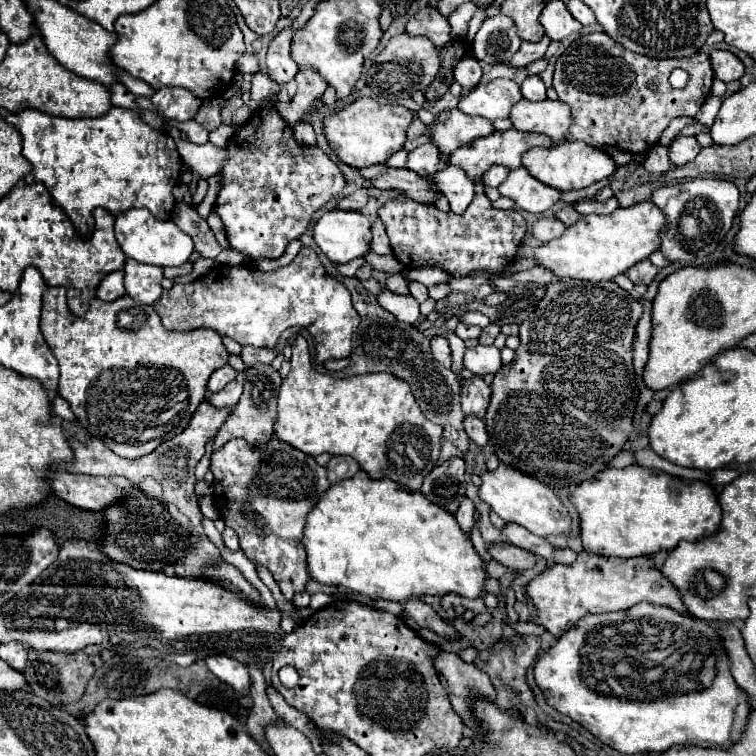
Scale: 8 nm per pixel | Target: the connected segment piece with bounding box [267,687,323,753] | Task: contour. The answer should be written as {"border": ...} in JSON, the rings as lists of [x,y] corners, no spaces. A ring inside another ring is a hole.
{"border":[[[269,687],[267,693],[269,693],[269,699],[271,699],[273,709],[277,711],[279,719],[281,719],[283,723],[287,723],[287,725],[297,727],[299,731],[303,731],[303,733],[309,737],[315,753],[321,753],[323,749],[321,749],[321,741],[319,741],[319,737],[317,737],[317,733],[315,733],[315,725],[313,725],[301,711],[297,711],[295,707],[289,707],[289,705],[285,703],[285,699],[281,699],[279,691],[275,691],[273,687]]]}

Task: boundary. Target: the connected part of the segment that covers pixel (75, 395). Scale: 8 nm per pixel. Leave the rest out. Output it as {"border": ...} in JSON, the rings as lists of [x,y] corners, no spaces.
{"border":[[[47,287],[43,293],[41,333],[59,363],[59,397],[69,403],[77,421],[93,437],[101,439],[119,457],[133,461],[153,453],[163,441],[185,431],[191,415],[205,399],[211,373],[227,365],[229,357],[219,333],[213,329],[167,331],[151,305],[141,305],[129,295],[123,295],[113,303],[93,299],[87,313],[77,317],[67,309],[65,289]]]}

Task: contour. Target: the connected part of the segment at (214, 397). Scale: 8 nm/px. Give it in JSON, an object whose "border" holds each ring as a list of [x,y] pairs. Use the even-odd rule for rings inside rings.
{"border":[[[239,373],[239,375],[237,375],[229,385],[225,385],[221,391],[207,395],[207,401],[209,401],[213,407],[217,407],[217,409],[233,407],[233,405],[239,401],[239,397],[241,397],[243,383],[245,383],[245,373]]]}

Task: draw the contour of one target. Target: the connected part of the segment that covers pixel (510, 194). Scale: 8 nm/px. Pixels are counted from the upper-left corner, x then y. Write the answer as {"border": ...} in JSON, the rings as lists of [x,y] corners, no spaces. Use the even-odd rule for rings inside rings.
{"border":[[[523,167],[513,169],[503,185],[497,187],[501,197],[515,201],[515,205],[529,213],[543,213],[551,209],[557,201],[561,191],[553,187],[545,187],[541,181],[533,179]]]}

